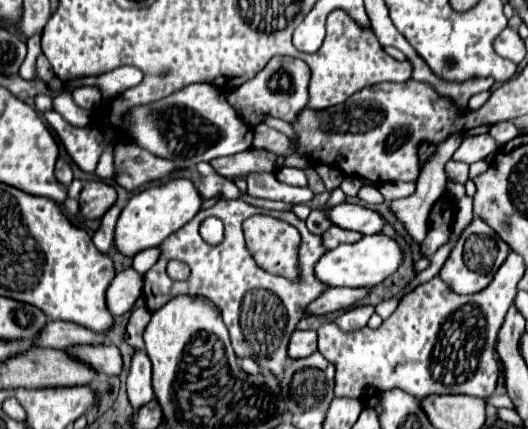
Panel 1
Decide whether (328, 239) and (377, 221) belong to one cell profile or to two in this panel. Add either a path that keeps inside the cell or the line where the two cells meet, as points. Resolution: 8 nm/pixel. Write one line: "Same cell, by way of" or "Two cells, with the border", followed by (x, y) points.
Two cells, with the border (332, 225), (336, 225), (341, 229), (358, 231), (359, 233), (362, 233), (364, 236)

